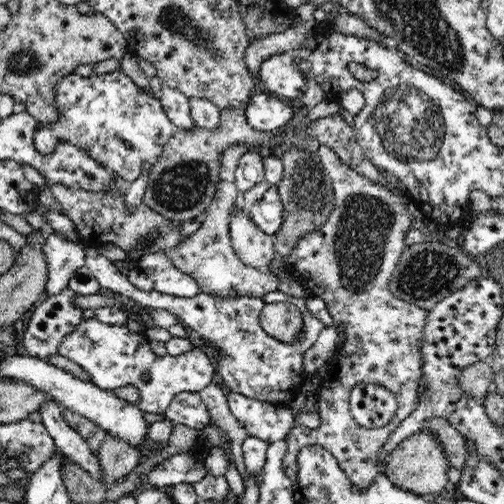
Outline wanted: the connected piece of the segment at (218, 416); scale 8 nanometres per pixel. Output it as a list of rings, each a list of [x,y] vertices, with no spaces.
[[[210,382],[198,393],[208,408],[210,423],[222,431],[224,443],[228,441],[232,461],[235,463],[240,477],[242,477],[244,486],[246,486],[248,473],[245,468],[242,445],[248,436],[244,426],[240,426],[238,419],[230,411],[224,386]]]

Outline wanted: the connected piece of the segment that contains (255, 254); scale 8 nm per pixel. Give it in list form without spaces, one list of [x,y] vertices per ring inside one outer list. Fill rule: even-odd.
[[[234,206],[230,211],[229,235],[234,251],[248,267],[269,270],[271,260],[278,256],[274,252],[274,236],[258,228],[246,211]]]

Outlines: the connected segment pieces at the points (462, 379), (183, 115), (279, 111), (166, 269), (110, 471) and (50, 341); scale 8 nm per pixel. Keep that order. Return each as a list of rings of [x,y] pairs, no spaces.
[[[484,360],[466,366],[458,376],[460,389],[477,400],[483,400],[494,380],[492,367]]]
[[[163,85],[160,89],[158,99],[168,118],[176,125],[176,128],[194,131],[196,126],[191,117],[189,98],[184,93],[178,91],[176,88]]]
[[[259,90],[249,98],[245,108],[247,123],[259,132],[272,133],[294,118],[295,107],[287,100]]]
[[[162,252],[144,254],[124,271],[128,281],[145,292],[162,292],[180,298],[194,298],[201,294],[201,287],[195,280],[176,269]]]
[[[106,433],[97,450],[98,461],[102,467],[102,481],[110,488],[118,480],[130,474],[142,462],[142,454],[134,445]]]
[[[68,286],[61,294],[49,296],[29,316],[24,332],[22,351],[32,357],[45,359],[58,353],[62,340],[69,336],[82,320],[84,311],[73,305],[78,294]]]

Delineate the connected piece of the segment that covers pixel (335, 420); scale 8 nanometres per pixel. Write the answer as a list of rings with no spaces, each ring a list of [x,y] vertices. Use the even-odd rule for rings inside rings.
[[[319,145],[316,152],[333,184],[334,208],[320,228],[298,240],[284,263],[300,285],[325,301],[332,318],[344,324],[346,334],[329,363],[331,371],[316,394],[320,426],[316,429],[302,425],[291,428],[282,467],[291,480],[296,481],[298,454],[302,448],[321,446],[334,455],[355,488],[368,488],[374,482],[374,476],[384,473],[386,468],[386,462],[380,463],[374,458],[378,458],[382,446],[398,425],[411,416],[418,401],[416,390],[423,363],[419,350],[428,312],[395,298],[389,290],[390,278],[400,263],[402,252],[408,247],[405,236],[413,227],[414,216],[408,213],[402,195],[358,174],[344,164],[332,148]],[[359,382],[384,386],[394,393],[398,409],[386,426],[360,426],[349,413],[349,394]]]

